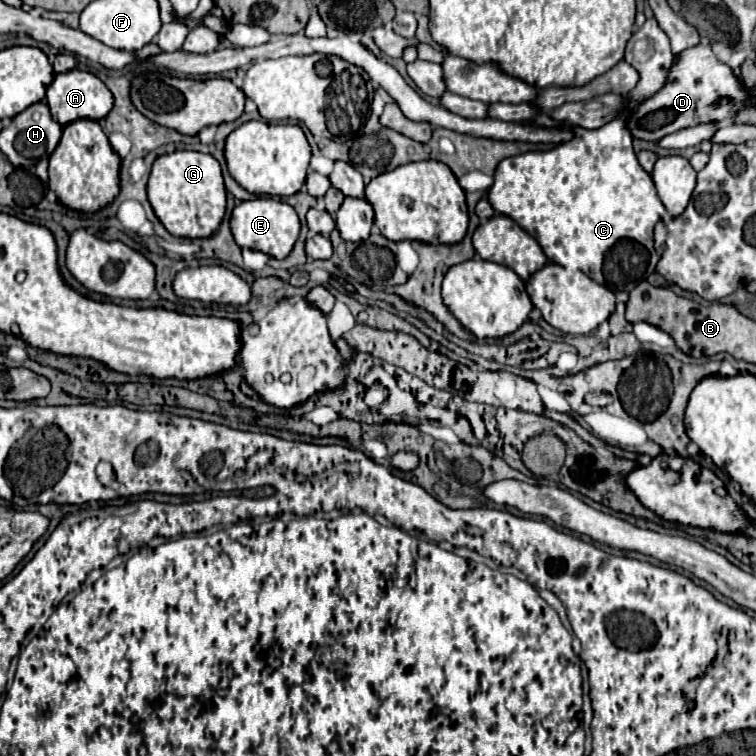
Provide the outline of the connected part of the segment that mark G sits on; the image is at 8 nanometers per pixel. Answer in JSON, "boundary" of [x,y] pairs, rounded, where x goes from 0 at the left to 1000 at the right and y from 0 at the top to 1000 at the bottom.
{"boundary":[[[231,200],[213,205],[200,224],[194,258],[218,303],[242,316],[274,316],[284,311],[300,276],[300,255],[290,213],[261,200]]]}

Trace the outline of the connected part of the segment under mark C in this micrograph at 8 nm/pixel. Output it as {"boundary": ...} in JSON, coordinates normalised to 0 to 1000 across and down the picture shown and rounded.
{"boundary":[[[832,147],[784,173],[758,167],[761,181],[726,200],[705,200],[665,210],[647,253],[652,276],[676,287],[689,303],[710,316],[729,348],[766,356],[808,385],[819,385],[819,374],[821,385],[835,385],[866,358],[872,337],[864,327],[864,300],[880,282],[861,231],[845,218],[835,194],[835,179],[827,168],[829,152]]]}

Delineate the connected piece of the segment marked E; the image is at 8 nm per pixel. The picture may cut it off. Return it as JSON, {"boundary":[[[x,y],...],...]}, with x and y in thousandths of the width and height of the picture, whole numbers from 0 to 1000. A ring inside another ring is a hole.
{"boundary":[[[340,261],[335,266],[321,266],[308,276],[308,284],[306,284],[306,306],[313,324],[324,329],[348,332],[364,343],[377,343],[385,335],[396,313],[396,303],[398,298],[390,276],[358,261]]]}

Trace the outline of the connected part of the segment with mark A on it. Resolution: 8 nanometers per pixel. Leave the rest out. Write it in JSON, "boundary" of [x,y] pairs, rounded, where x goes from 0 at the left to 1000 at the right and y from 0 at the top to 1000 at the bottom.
{"boundary":[[[97,91],[94,97],[73,99],[70,110],[62,115],[60,131],[62,131],[62,139],[67,144],[70,157],[78,165],[89,165],[89,163],[97,163],[102,157],[131,160],[131,157],[142,155],[142,149],[149,144],[149,126],[139,115],[139,110],[131,102],[126,102],[123,97],[112,97],[104,91]]]}

